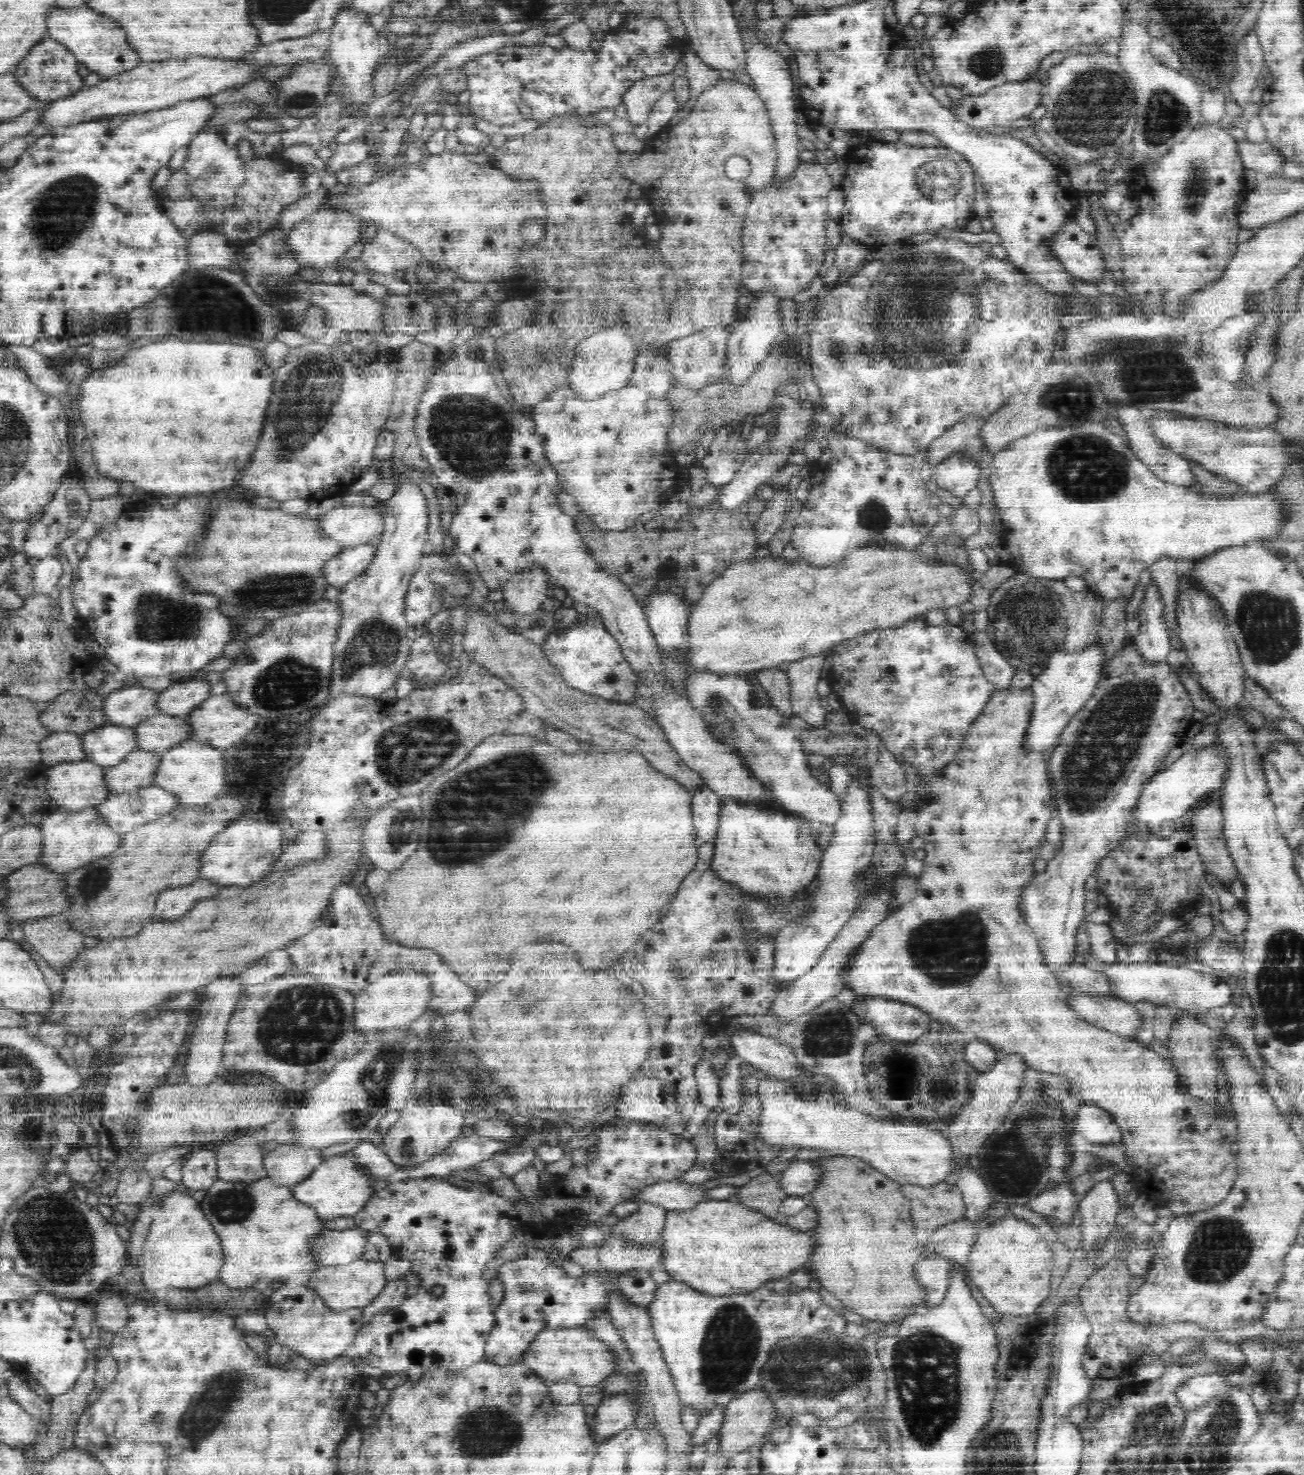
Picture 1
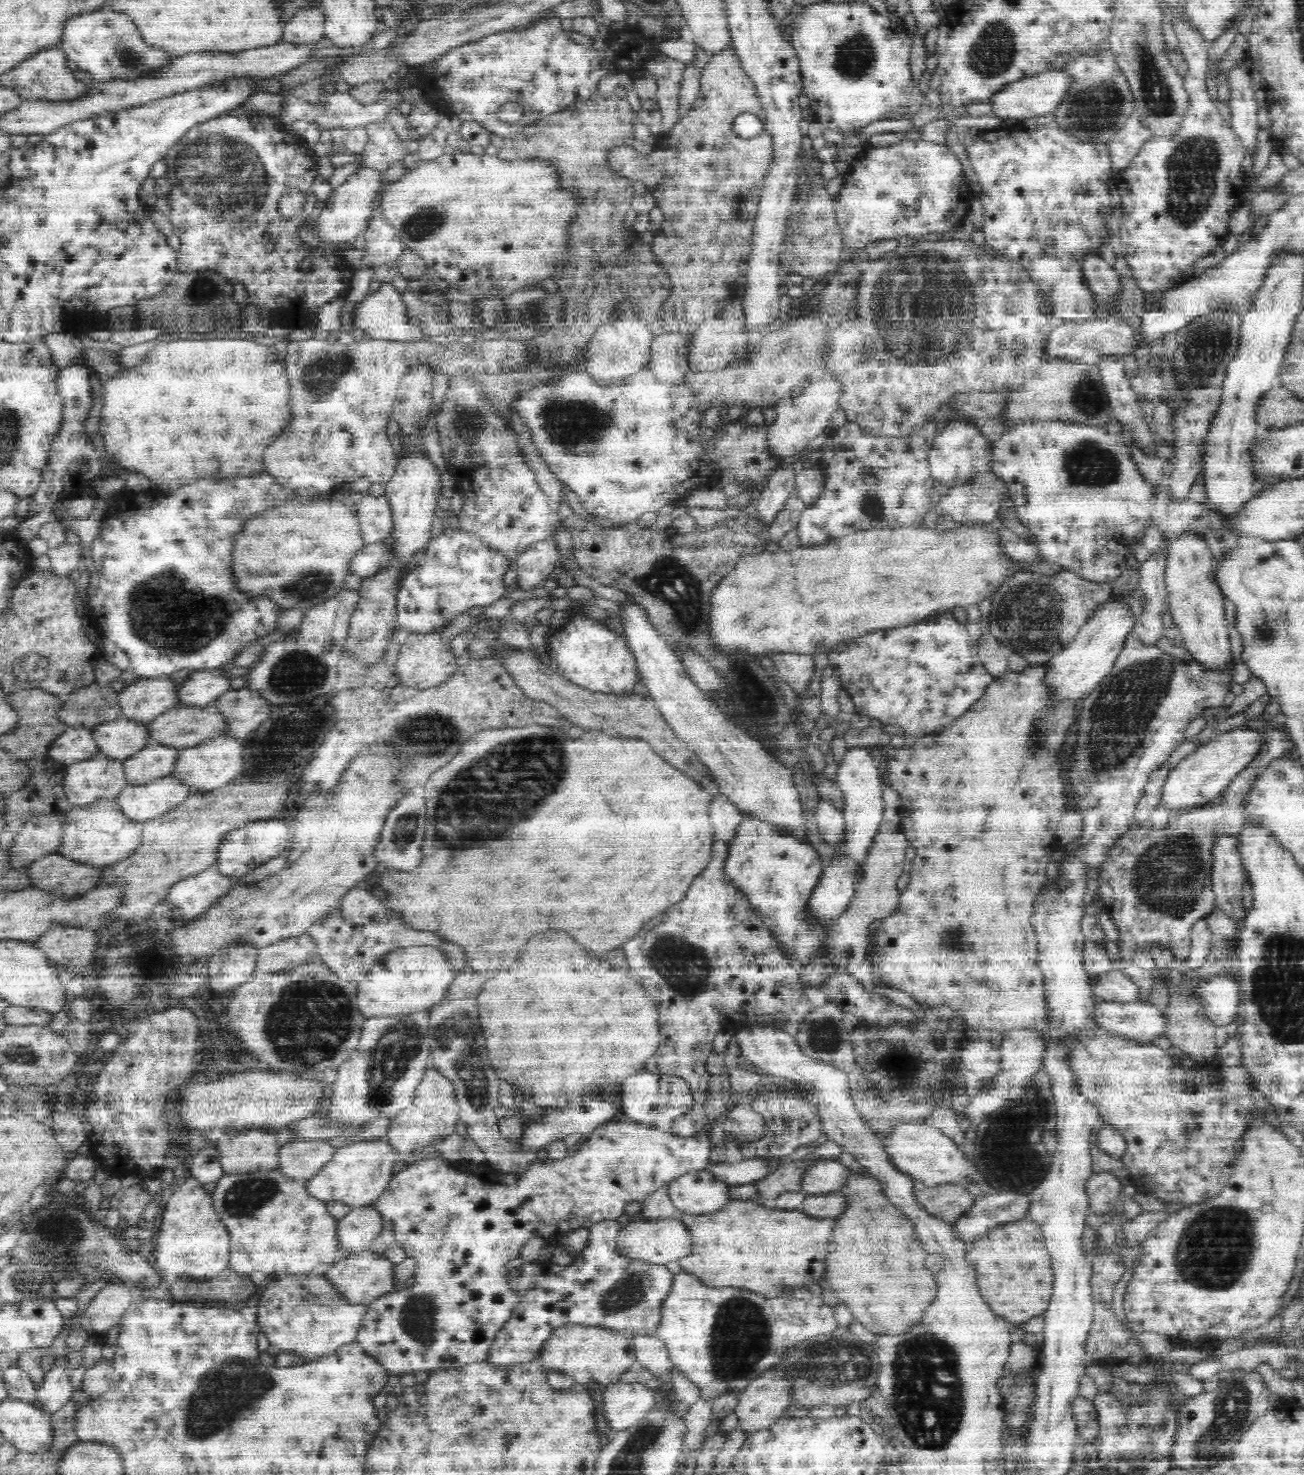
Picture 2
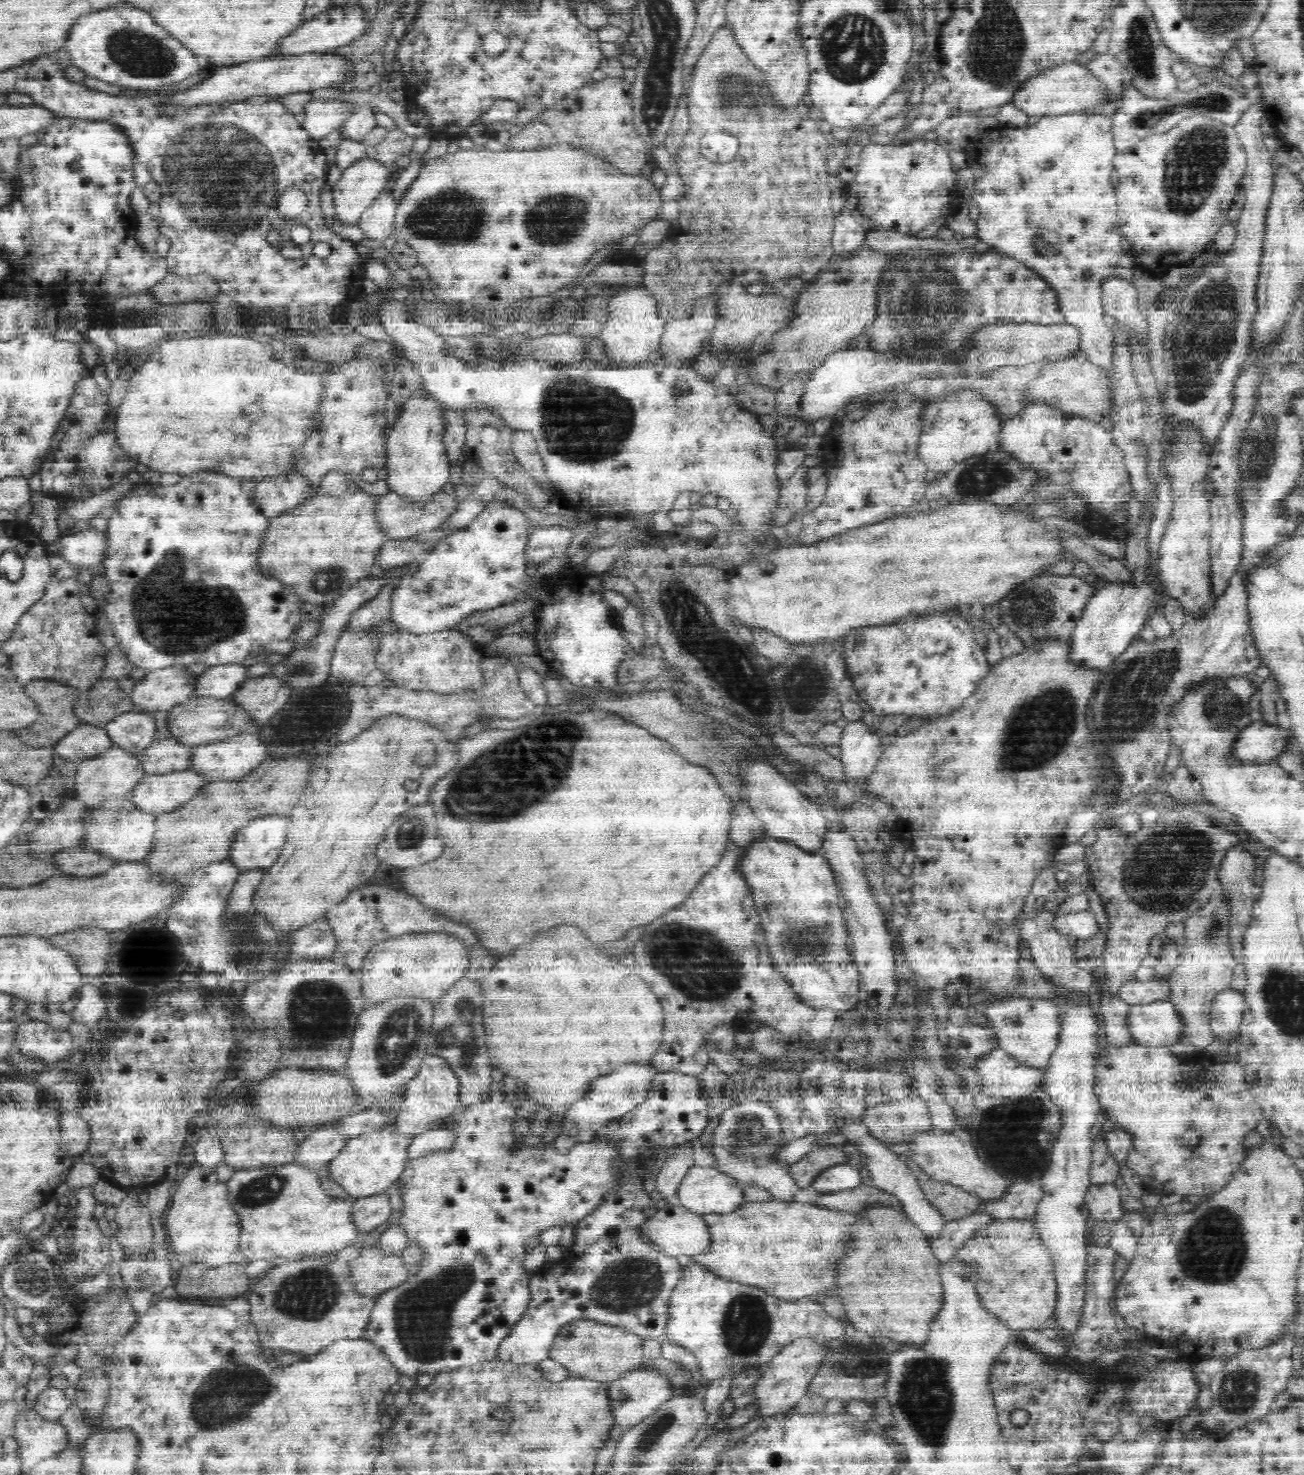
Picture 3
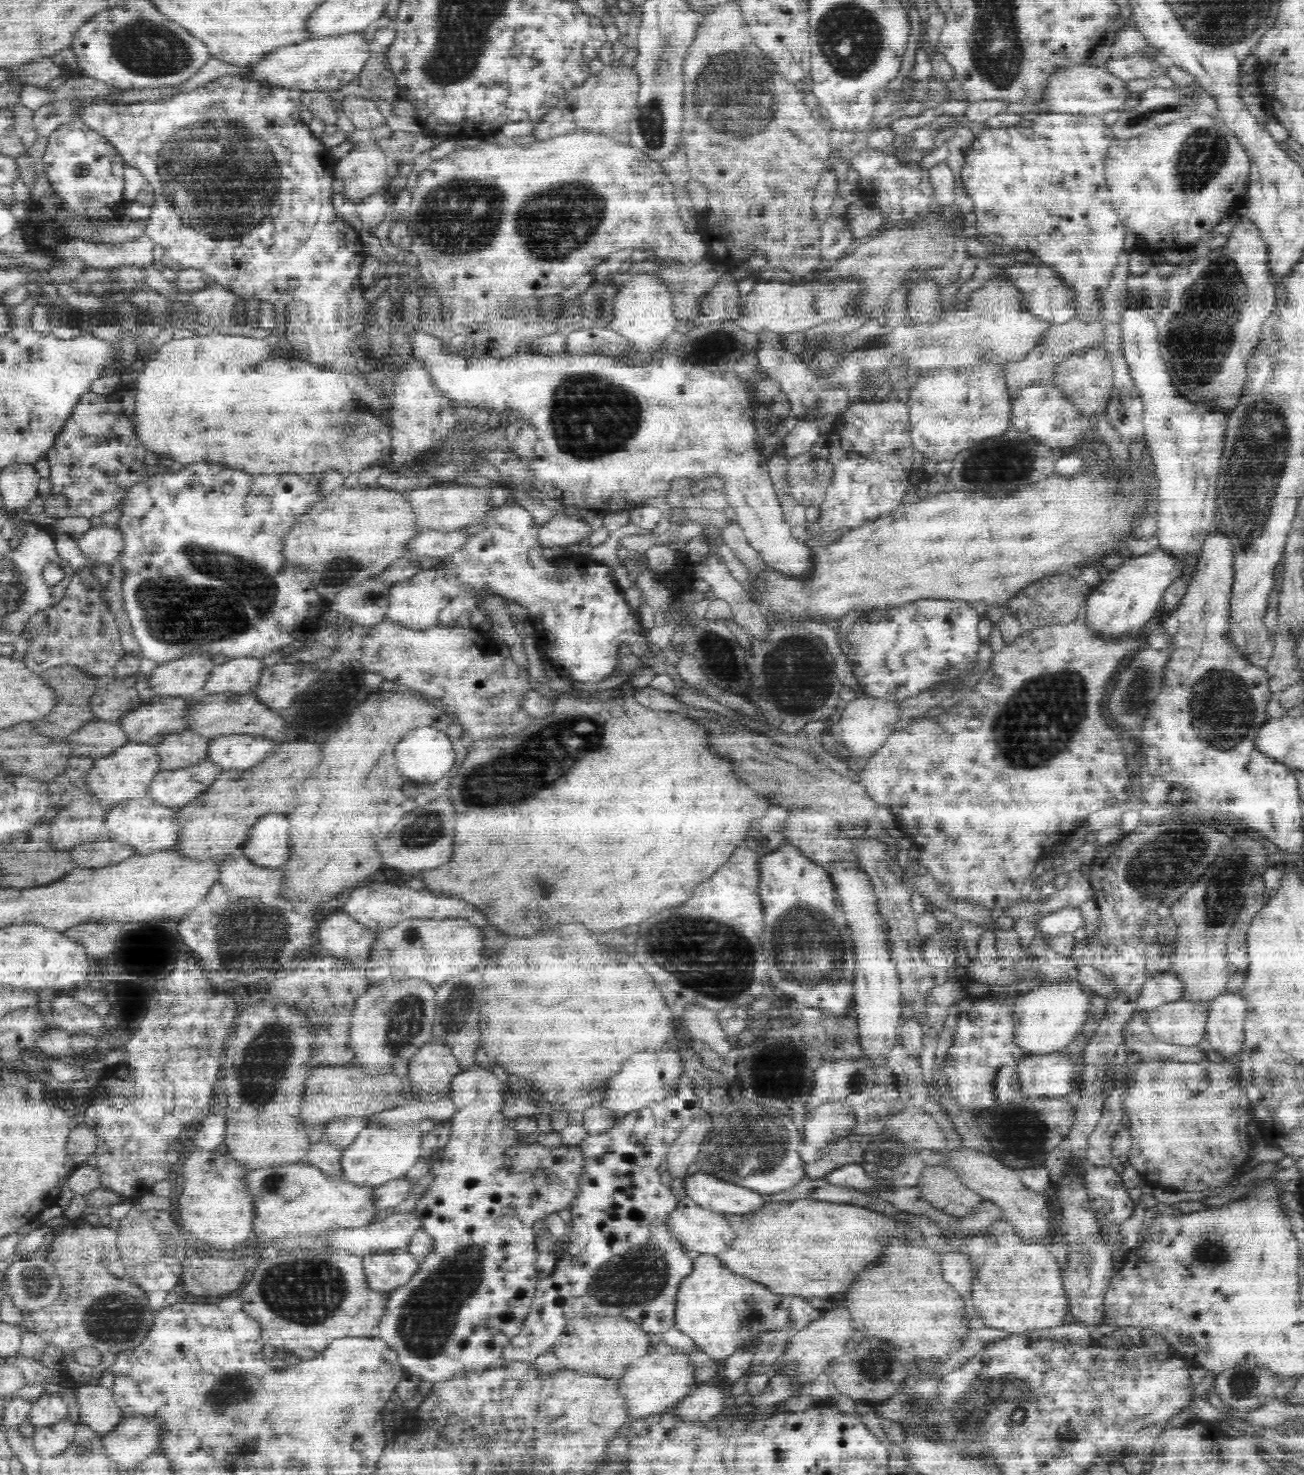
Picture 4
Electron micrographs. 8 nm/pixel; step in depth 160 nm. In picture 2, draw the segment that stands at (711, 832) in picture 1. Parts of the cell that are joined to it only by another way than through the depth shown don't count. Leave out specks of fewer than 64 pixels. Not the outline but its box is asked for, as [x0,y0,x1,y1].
[712,795,749,840]

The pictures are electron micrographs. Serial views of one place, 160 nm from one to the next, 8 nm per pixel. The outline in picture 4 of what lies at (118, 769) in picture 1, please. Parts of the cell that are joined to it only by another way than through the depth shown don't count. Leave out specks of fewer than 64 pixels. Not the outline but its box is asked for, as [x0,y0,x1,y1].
[156,728,213,771]

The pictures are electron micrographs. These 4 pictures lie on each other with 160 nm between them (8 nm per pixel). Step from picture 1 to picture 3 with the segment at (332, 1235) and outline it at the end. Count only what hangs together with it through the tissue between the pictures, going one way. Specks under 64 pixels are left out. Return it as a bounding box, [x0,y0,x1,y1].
[353,1190,392,1232]

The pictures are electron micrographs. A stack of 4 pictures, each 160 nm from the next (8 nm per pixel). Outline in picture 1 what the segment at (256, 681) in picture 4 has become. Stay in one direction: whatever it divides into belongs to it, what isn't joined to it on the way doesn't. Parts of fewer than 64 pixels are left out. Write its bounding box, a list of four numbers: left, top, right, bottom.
[158,677,212,716]

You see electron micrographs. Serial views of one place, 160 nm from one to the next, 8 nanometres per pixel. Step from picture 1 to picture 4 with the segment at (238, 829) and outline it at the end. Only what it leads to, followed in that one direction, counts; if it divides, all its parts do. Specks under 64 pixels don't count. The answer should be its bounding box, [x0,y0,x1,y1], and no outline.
[246,814,292,866]

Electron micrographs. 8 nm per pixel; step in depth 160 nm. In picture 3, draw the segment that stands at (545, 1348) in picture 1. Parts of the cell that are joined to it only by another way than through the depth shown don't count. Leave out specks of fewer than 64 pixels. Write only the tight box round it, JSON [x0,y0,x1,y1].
[549,1320,645,1383]

